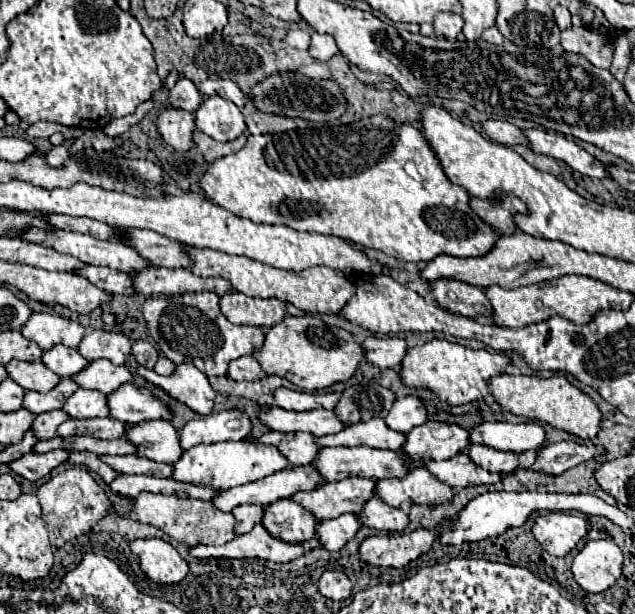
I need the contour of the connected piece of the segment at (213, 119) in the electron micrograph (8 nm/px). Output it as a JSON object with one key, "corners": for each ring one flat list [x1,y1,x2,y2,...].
{"corners":[[208,97,194,113,196,127,216,141,232,141,247,130,244,117,234,103,222,97]]}

